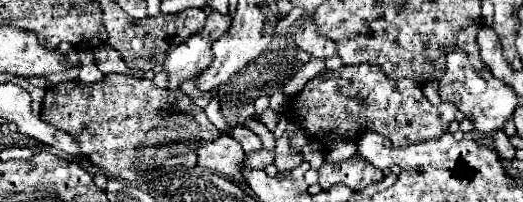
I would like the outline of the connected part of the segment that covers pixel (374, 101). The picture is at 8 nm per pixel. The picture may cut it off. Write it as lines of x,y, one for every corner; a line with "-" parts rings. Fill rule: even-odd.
373,64
327,70
305,84
301,90
301,100
303,106
295,106
291,110
291,118
299,122
307,138
319,140
327,148
337,142
355,140
359,132
367,130
387,136
395,148
423,142
427,138
439,138
455,120
457,110
457,106
451,106
451,102
431,106
419,84
411,80
393,80

